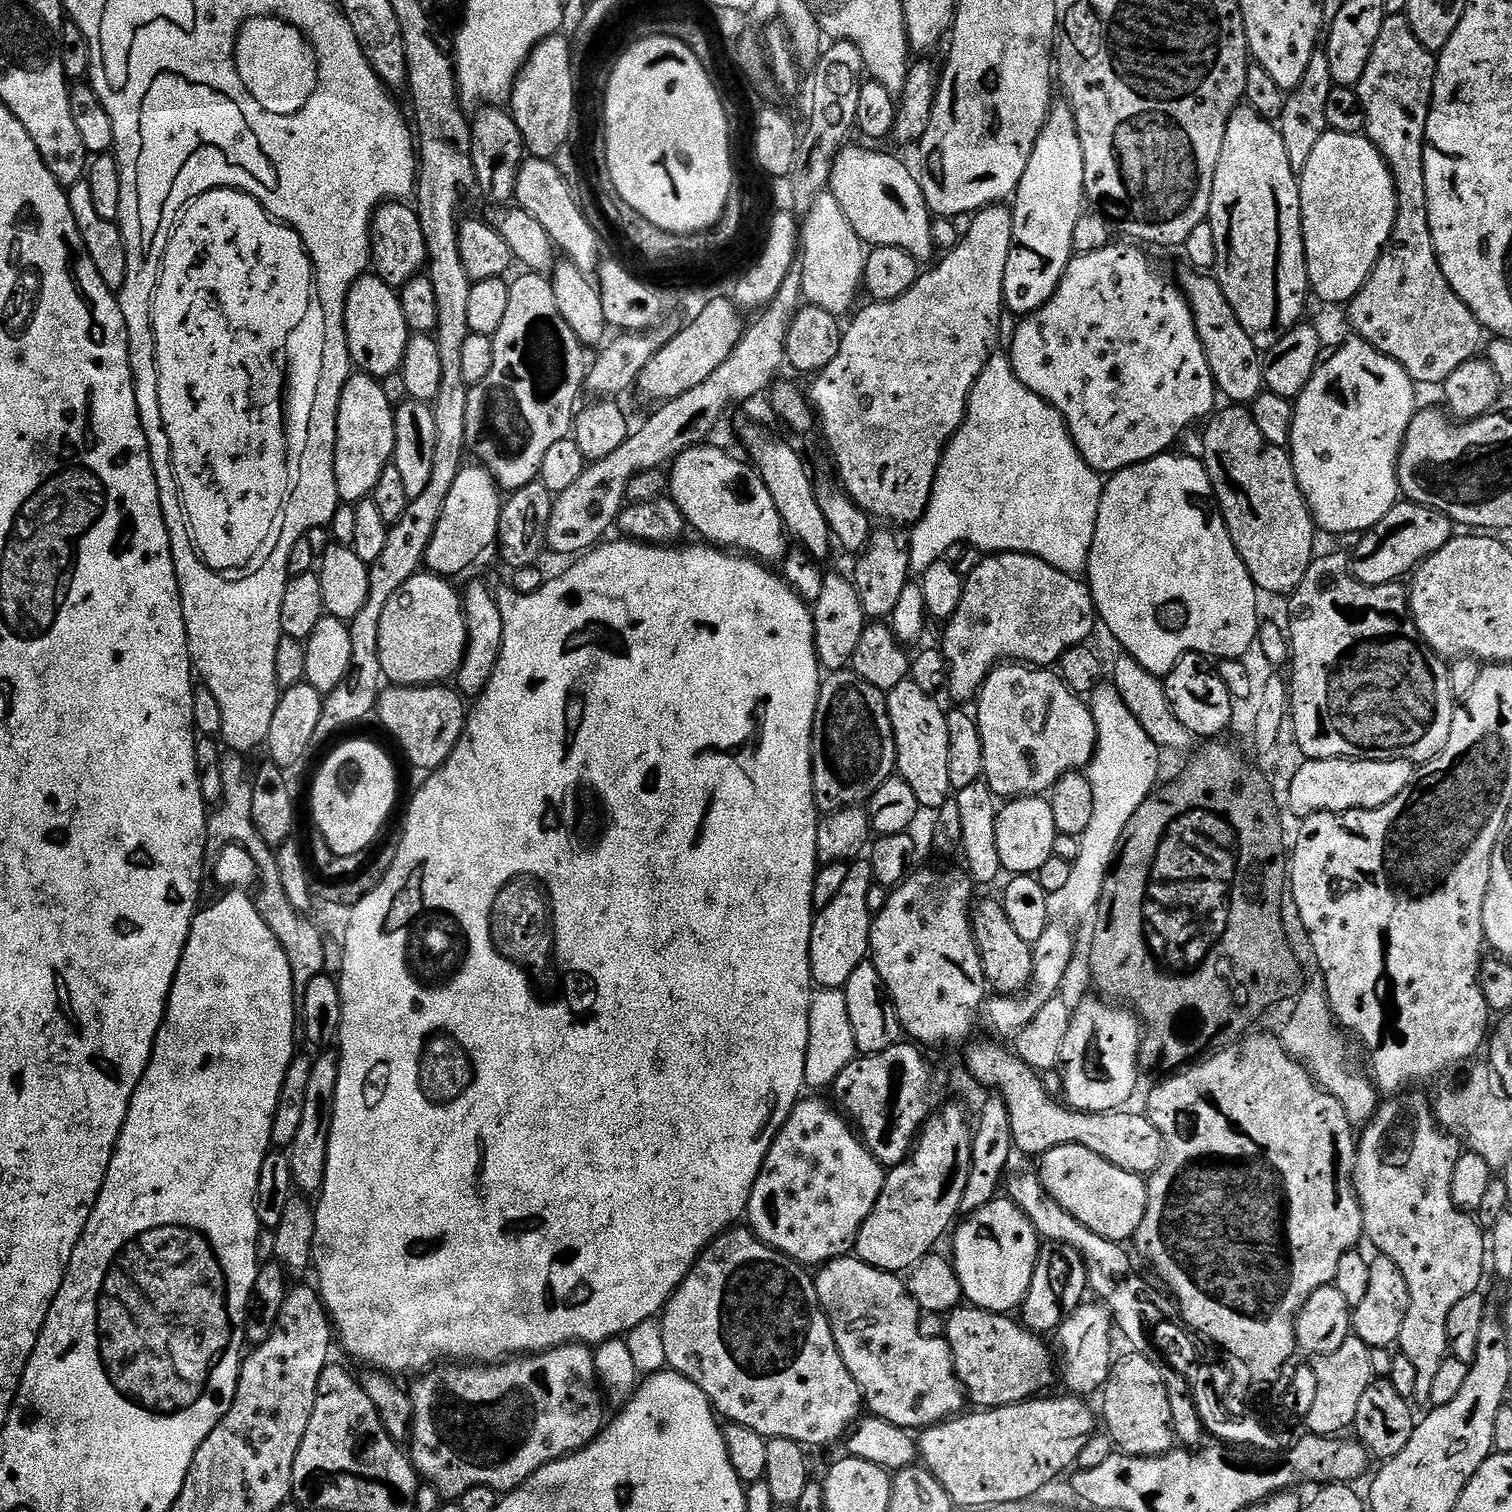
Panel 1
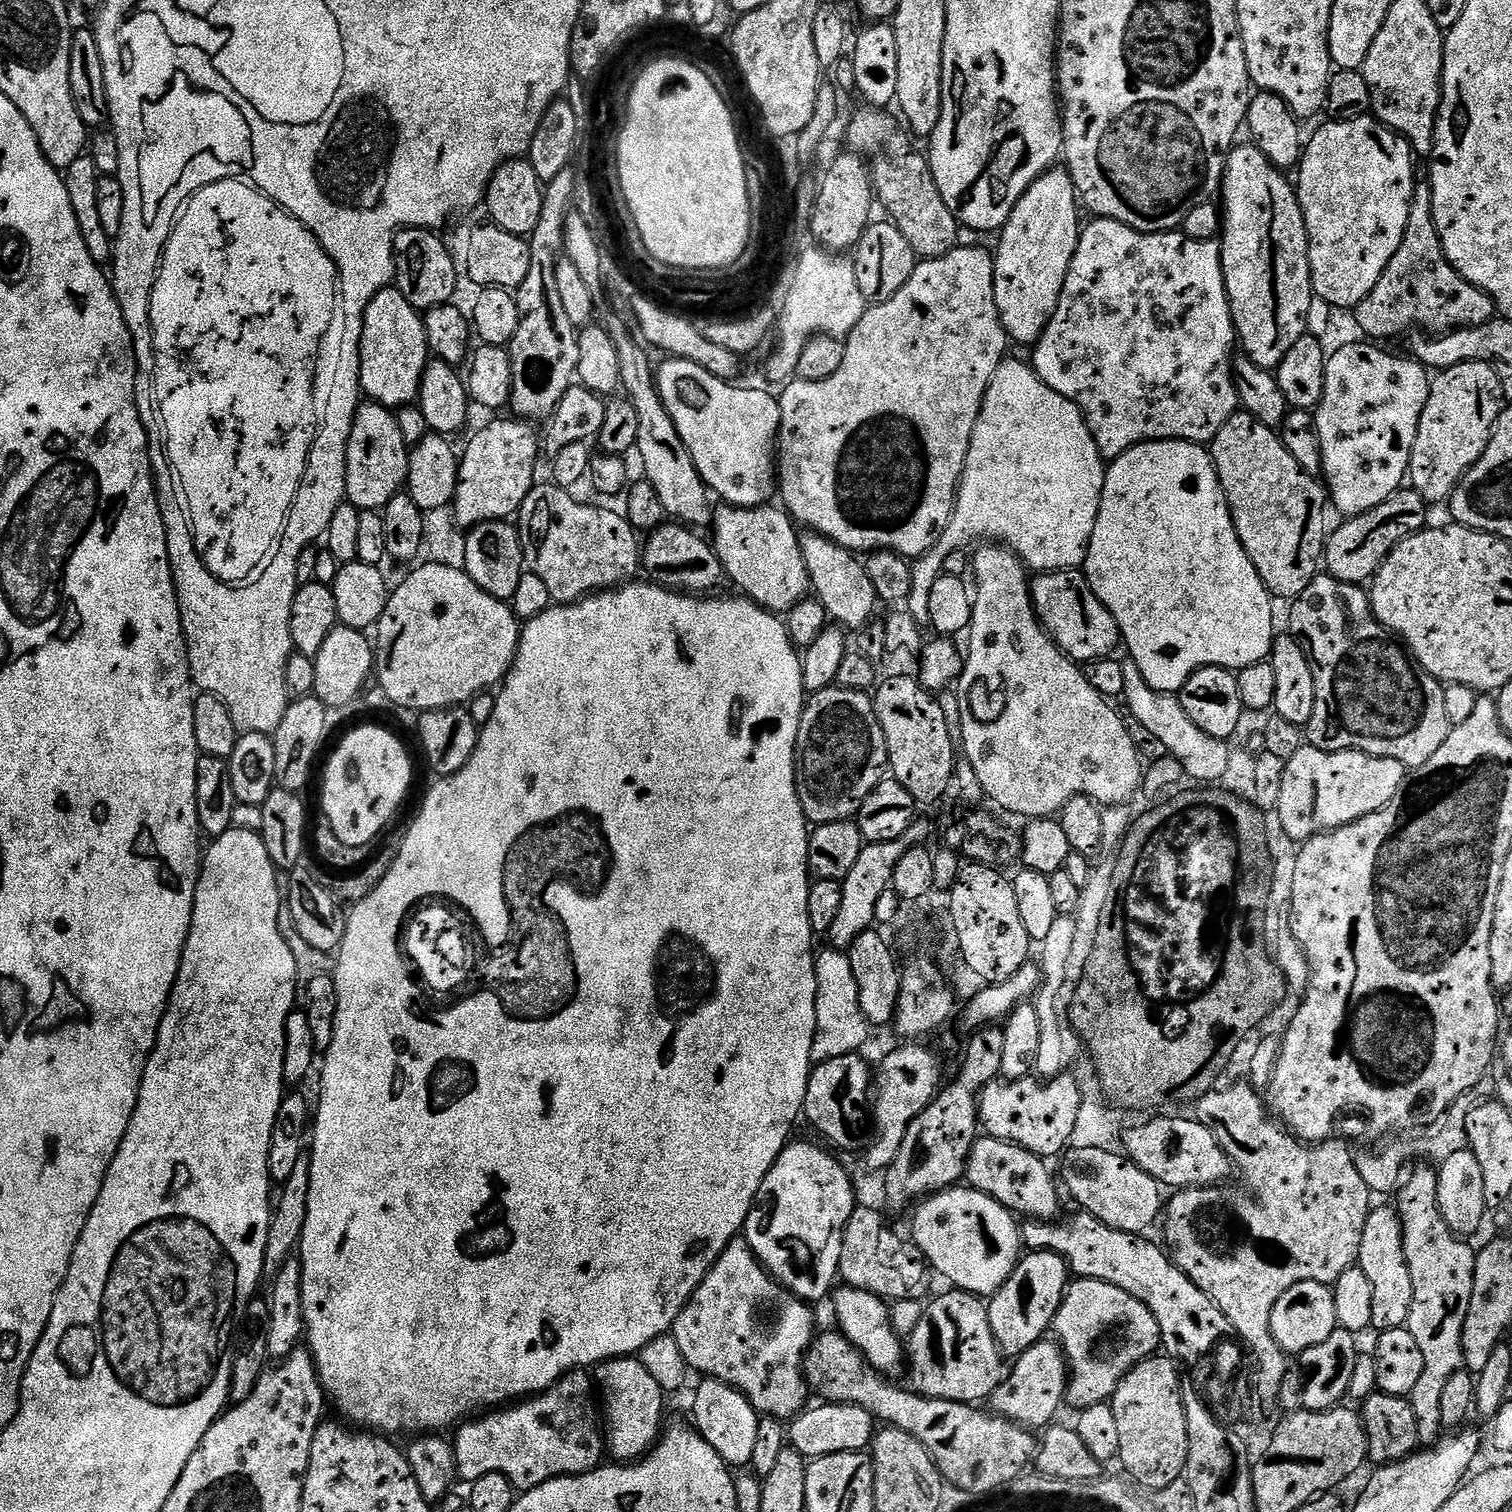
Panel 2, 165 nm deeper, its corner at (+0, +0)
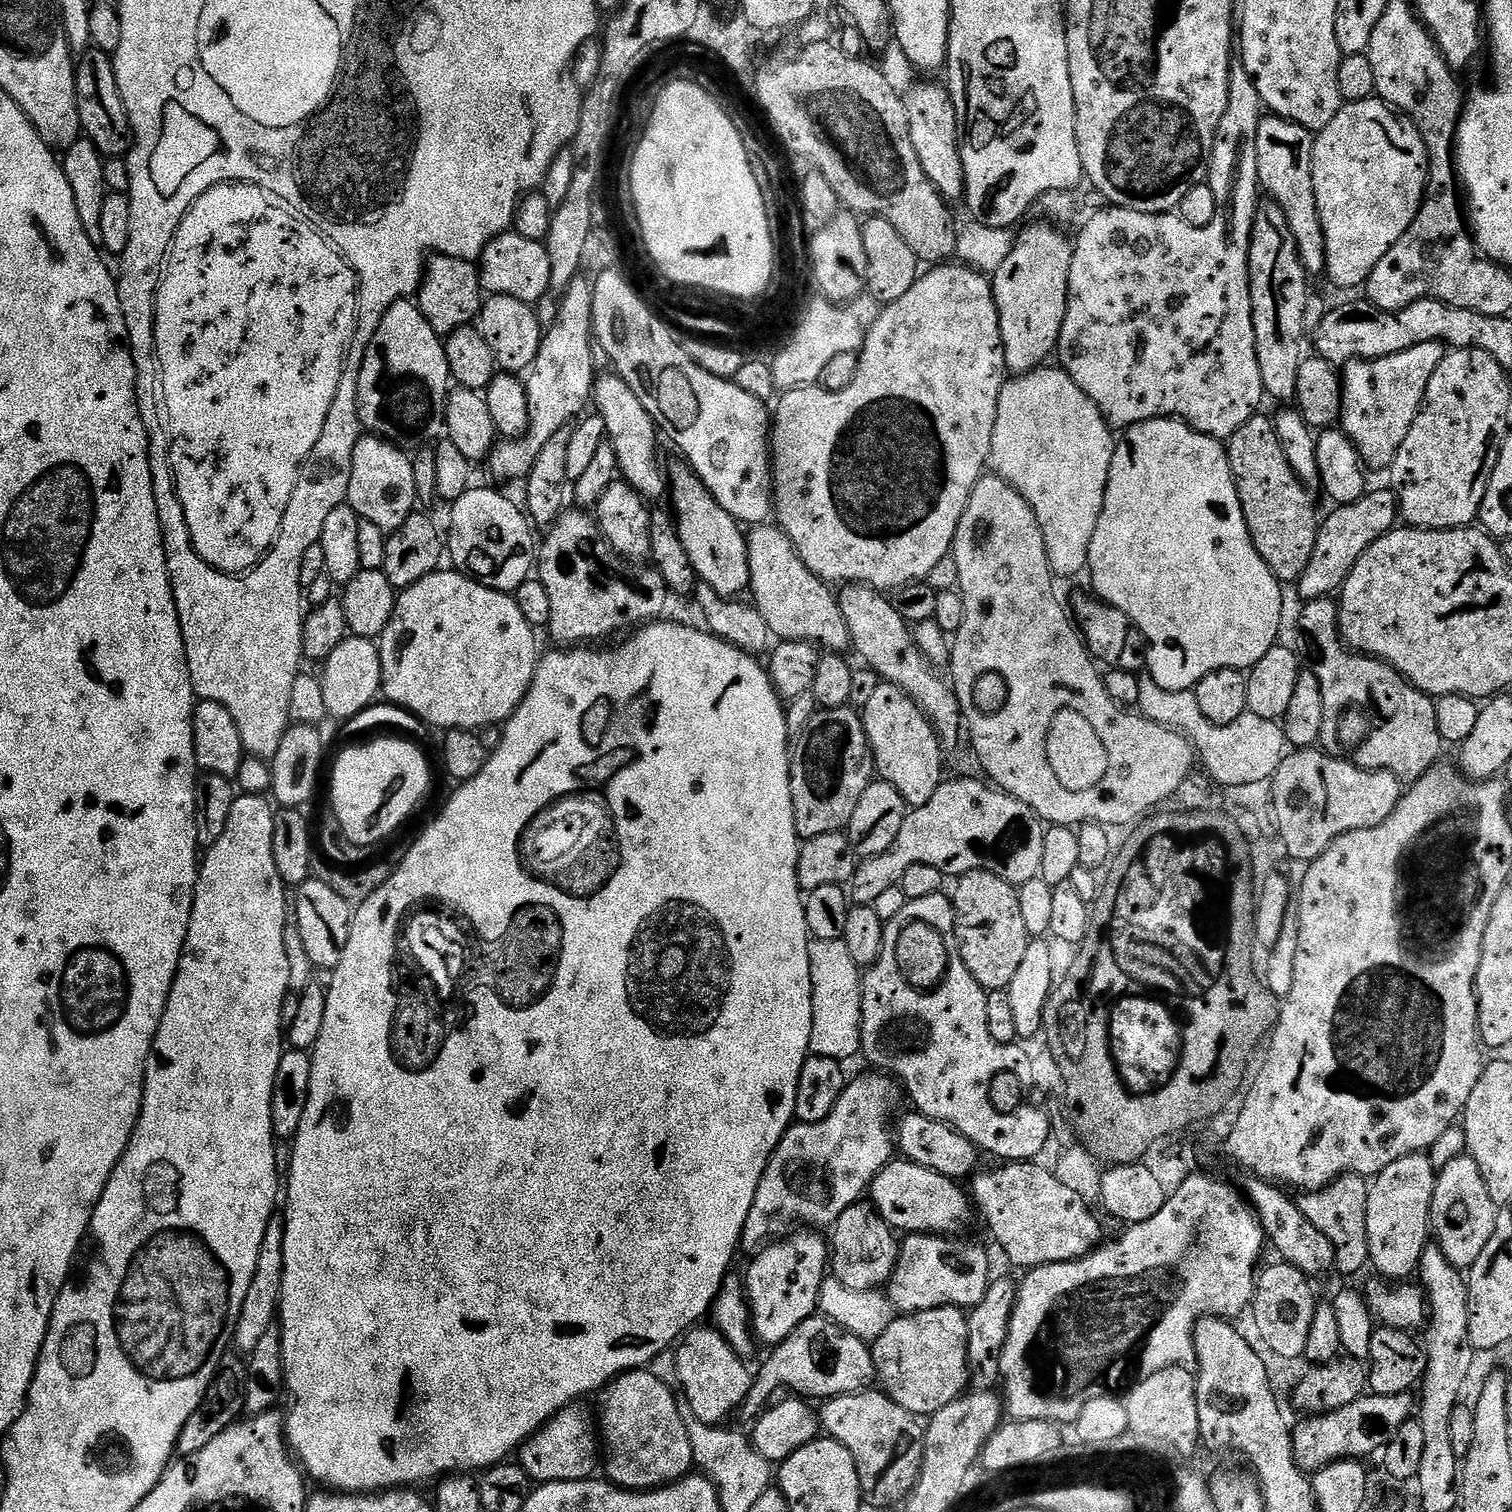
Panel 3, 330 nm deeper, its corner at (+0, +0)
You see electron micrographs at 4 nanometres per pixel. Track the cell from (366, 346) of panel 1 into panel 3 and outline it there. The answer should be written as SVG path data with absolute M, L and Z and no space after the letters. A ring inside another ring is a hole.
M411 299L399 300L386 310L374 338L364 355L362 370L358 374L358 414L365 433L381 436L391 444L405 450L419 450L445 435L444 415L452 371L446 358L444 340L426 322L419 307Z

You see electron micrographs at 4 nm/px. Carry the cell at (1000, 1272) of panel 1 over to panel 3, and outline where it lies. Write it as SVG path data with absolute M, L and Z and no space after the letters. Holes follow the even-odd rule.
M903 1158L893 1159L891 1164L887 1164L883 1170L874 1178L870 1189L871 1207L875 1209L885 1222L900 1234L956 1234L959 1228L964 1228L968 1224L968 1208L970 1200L959 1183L926 1166L918 1166L914 1162Z

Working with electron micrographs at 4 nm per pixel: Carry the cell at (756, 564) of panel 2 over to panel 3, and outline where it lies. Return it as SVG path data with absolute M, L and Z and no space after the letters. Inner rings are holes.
M765 522L753 527L747 533L746 539L748 541L748 562L750 568L750 582L748 583L750 600L758 610L758 614L762 614L769 633L777 641L805 640L807 644L817 645L829 653L843 653L845 651L843 648L847 649L850 641L846 630L846 620L842 618L842 610L840 609L837 593L824 581L819 580L805 566L802 558L792 548L792 543L787 534L780 527Z

